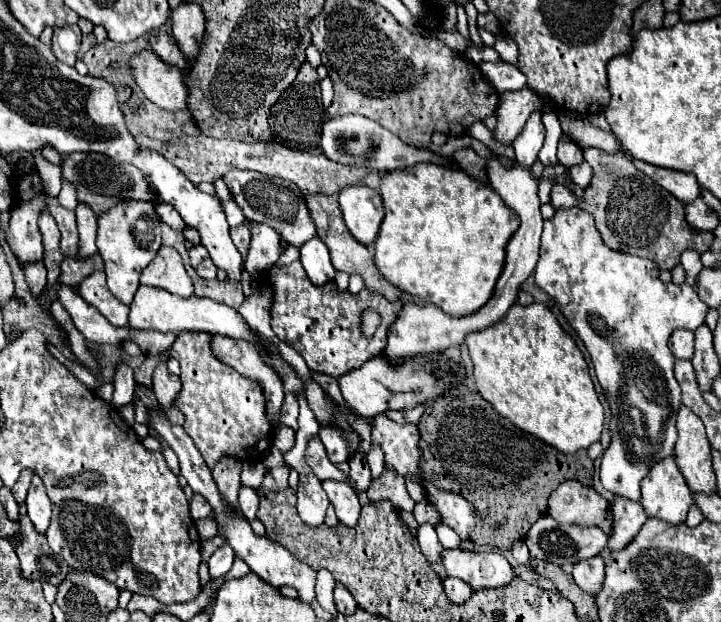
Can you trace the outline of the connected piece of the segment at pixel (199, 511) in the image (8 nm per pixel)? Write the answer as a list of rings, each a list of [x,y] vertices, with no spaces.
[[[193,494],[193,498],[189,500],[189,510],[193,520],[201,520],[201,518],[209,518],[213,514],[211,504],[207,504],[207,500],[203,500],[203,496]]]

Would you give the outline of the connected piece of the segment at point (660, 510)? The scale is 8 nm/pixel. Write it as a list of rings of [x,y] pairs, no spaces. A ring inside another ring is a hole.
[[[667,456],[651,466],[641,482],[641,494],[647,516],[661,518],[667,524],[683,524],[687,510],[693,504],[691,490],[677,470],[675,456]]]

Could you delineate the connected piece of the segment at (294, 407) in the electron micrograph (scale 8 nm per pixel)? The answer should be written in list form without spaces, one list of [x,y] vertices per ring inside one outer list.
[[[287,394],[285,396],[285,402],[283,402],[283,408],[281,408],[281,424],[293,428],[293,430],[299,430],[299,422],[297,422],[297,416],[299,416],[299,404],[297,404],[297,398],[293,394]]]

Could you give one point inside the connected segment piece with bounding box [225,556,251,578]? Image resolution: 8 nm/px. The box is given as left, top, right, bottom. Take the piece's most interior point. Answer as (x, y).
(239, 568)

